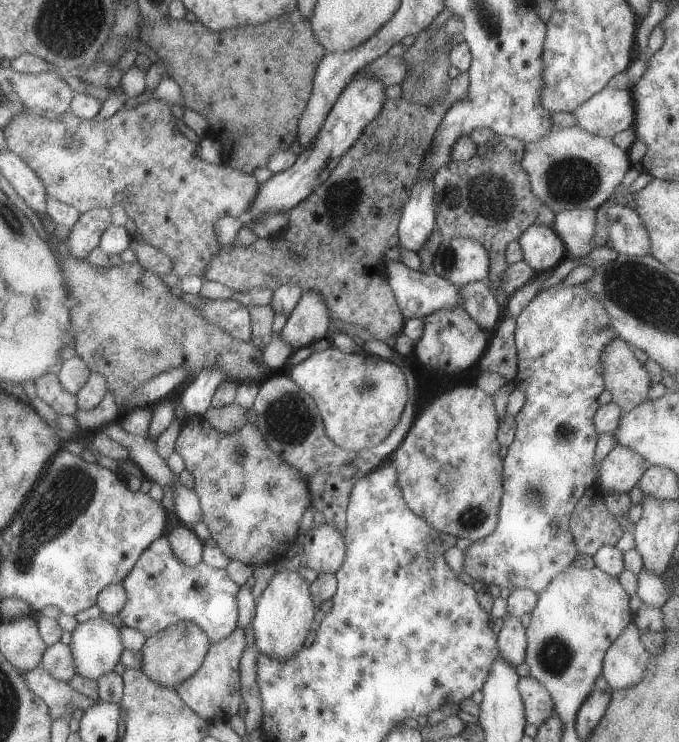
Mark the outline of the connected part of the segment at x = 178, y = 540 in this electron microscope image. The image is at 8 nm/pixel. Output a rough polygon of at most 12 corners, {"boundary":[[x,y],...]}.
{"boundary":[[178,523],[167,532],[171,552],[187,566],[201,562],[203,541]]}

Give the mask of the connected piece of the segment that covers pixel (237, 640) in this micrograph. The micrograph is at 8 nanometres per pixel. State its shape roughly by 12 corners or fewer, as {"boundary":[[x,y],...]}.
{"boundary":[[244,631],[210,644],[175,686],[201,720],[237,715]]}

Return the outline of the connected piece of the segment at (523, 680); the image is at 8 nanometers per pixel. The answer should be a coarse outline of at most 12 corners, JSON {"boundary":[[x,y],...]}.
{"boundary":[[518,677],[525,720],[543,724],[551,697],[533,677]]}

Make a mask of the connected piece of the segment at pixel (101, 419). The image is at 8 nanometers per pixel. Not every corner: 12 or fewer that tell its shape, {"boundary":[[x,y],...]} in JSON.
{"boundary":[[113,391],[90,411],[72,414],[83,430],[102,429],[118,421],[121,412]]}

